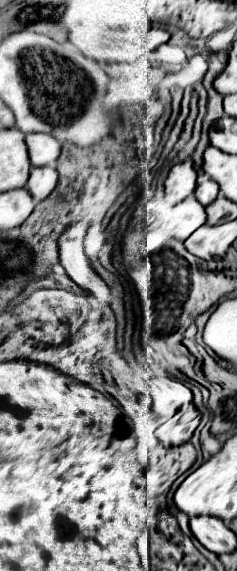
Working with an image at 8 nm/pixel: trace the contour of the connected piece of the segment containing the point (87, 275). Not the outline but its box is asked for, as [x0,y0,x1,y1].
[59,223,97,291]

